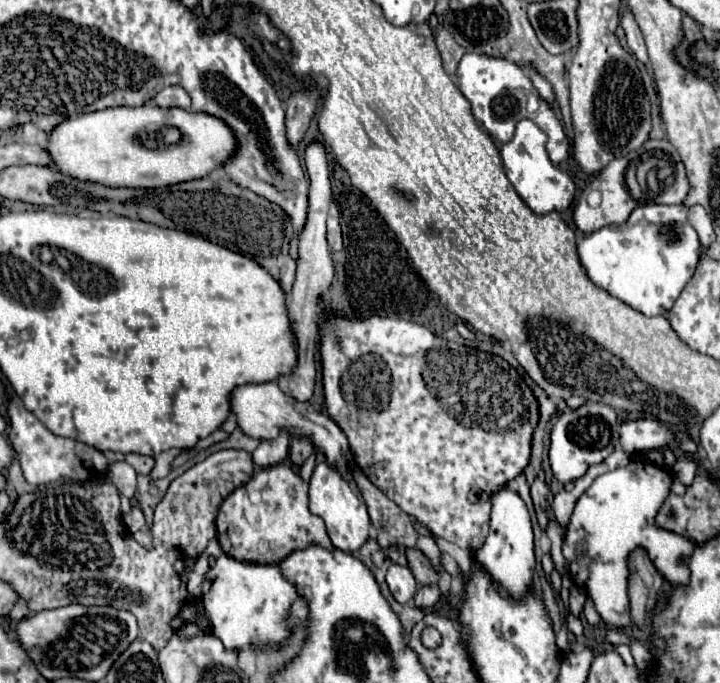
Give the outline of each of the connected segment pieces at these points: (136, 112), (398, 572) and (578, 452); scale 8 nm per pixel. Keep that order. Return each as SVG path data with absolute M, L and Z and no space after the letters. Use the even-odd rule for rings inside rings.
M149 104L139 108L107 108L57 124L47 136L45 150L61 174L81 182L109 188L163 188L203 178L219 168L219 162L231 154L231 130L219 118L207 118L207 114L191 114L179 108L159 110ZM159 126L179 128L181 140L161 150L145 148L141 144L141 132Z
M391 564L387 570L387 586L393 598L401 604L409 604L417 592L417 582L407 566Z
M583 404L575 410L563 412L551 430L549 462L553 476L567 484L581 478L589 466L603 462L619 444L619 422L617 412L607 404Z

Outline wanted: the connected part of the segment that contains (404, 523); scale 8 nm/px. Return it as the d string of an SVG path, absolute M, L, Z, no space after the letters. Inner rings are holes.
M353 468L353 470L351 470L351 476L353 476L353 482L355 482L355 486L359 488L359 492L361 492L361 496L363 496L363 500L365 500L367 508L369 508L371 522L373 522L373 526L375 526L377 532L379 532L379 536L377 536L379 546L381 546L381 548L389 548L389 546L391 546L391 540L401 540L401 544L409 544L409 548L421 550L421 552L429 558L429 562L433 564L433 568L435 568L437 572L441 572L443 566L441 566L441 550L439 550L439 546L437 546L437 540L435 540L433 536L421 536L421 534L413 528L413 522L411 522L411 518L409 518L409 514L403 514L403 510L399 510L399 506L395 506L395 502L391 502L381 490L377 490L377 488L369 482L369 478L367 478L365 474L361 474L359 468Z

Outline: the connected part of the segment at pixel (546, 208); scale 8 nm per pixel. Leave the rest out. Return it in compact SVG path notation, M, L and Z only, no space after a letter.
M519 122L515 130L515 140L507 142L501 146L501 160L503 160L503 170L521 196L521 200L537 214L547 214L547 212L561 212L571 206L573 196L575 196L575 184L573 180L561 172L549 158L545 150L545 134L535 126L533 122Z

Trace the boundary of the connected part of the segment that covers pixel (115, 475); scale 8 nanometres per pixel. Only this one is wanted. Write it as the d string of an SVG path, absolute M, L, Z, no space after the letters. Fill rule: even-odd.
M127 462L113 464L111 470L109 470L109 478L121 490L121 494L131 494L127 498L133 498L133 494L137 490L137 474L135 474L135 470Z

